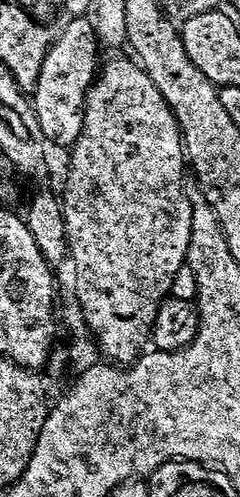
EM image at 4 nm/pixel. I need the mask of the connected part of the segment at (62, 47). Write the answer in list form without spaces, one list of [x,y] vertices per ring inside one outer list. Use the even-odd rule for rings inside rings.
[[[82,16],[70,23],[66,31],[62,31],[62,35],[52,44],[42,63],[42,71],[38,75],[34,90],[34,106],[41,130],[54,144],[75,146],[84,131],[88,91],[98,76],[96,49],[98,50],[98,42],[93,22],[87,16]]]

